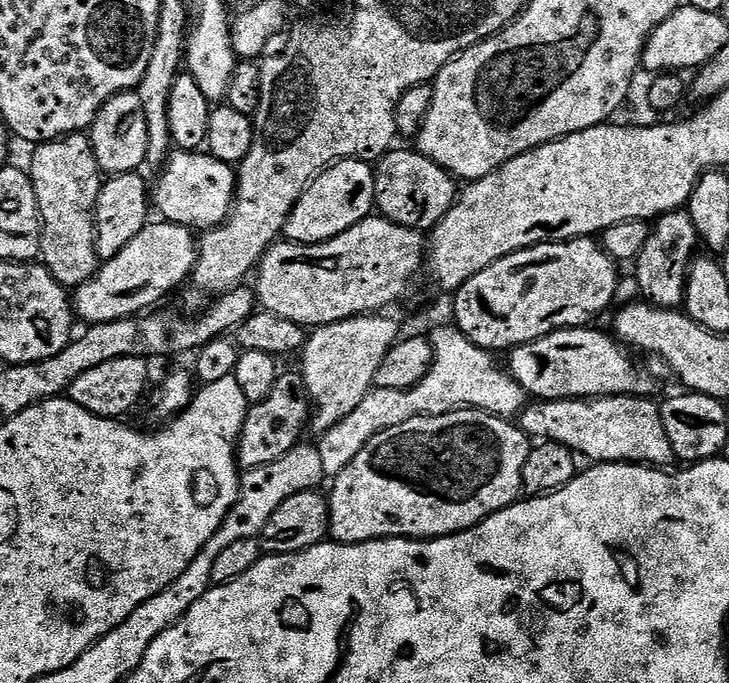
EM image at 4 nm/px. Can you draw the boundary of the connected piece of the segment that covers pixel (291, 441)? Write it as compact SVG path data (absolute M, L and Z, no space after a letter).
M281 371L274 382L274 390L262 402L251 405L246 414L246 422L240 431L240 443L236 446L238 464L247 470L254 466L266 466L266 462L278 462L282 454L301 443L300 436L310 424L310 401L304 377L299 371Z

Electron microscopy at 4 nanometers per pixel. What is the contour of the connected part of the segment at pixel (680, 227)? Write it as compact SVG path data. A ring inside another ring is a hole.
M686 210L665 212L651 225L646 246L634 262L636 280L645 301L658 308L679 309L684 302L688 285L688 270L697 255L698 237L694 230L694 218Z

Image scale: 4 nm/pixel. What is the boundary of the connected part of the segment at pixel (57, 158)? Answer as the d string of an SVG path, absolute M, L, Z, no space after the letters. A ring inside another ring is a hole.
M77 134L74 136L64 136L61 140L48 140L45 144L35 145L34 151L36 152L32 156L32 165L27 165L26 171L28 176L32 180L34 186L34 194L36 195L36 201L38 202L38 210L40 211L40 254L39 259L42 261L44 267L50 270L50 274L54 277L59 284L64 285L69 290L75 290L80 287L81 284L90 279L90 277L98 271L102 261L96 254L96 222L94 219L94 213L96 211L96 203L98 202L98 194L100 193L100 186L102 183L102 173L98 162L96 161L96 155L92 149L91 139L87 135Z

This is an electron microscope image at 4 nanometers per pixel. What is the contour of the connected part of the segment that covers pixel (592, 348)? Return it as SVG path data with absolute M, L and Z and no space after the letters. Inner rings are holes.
M592 326L563 328L529 344L520 344L507 357L509 371L523 385L525 393L536 400L648 396L652 380L632 361L633 353L615 335L607 336L594 329Z

